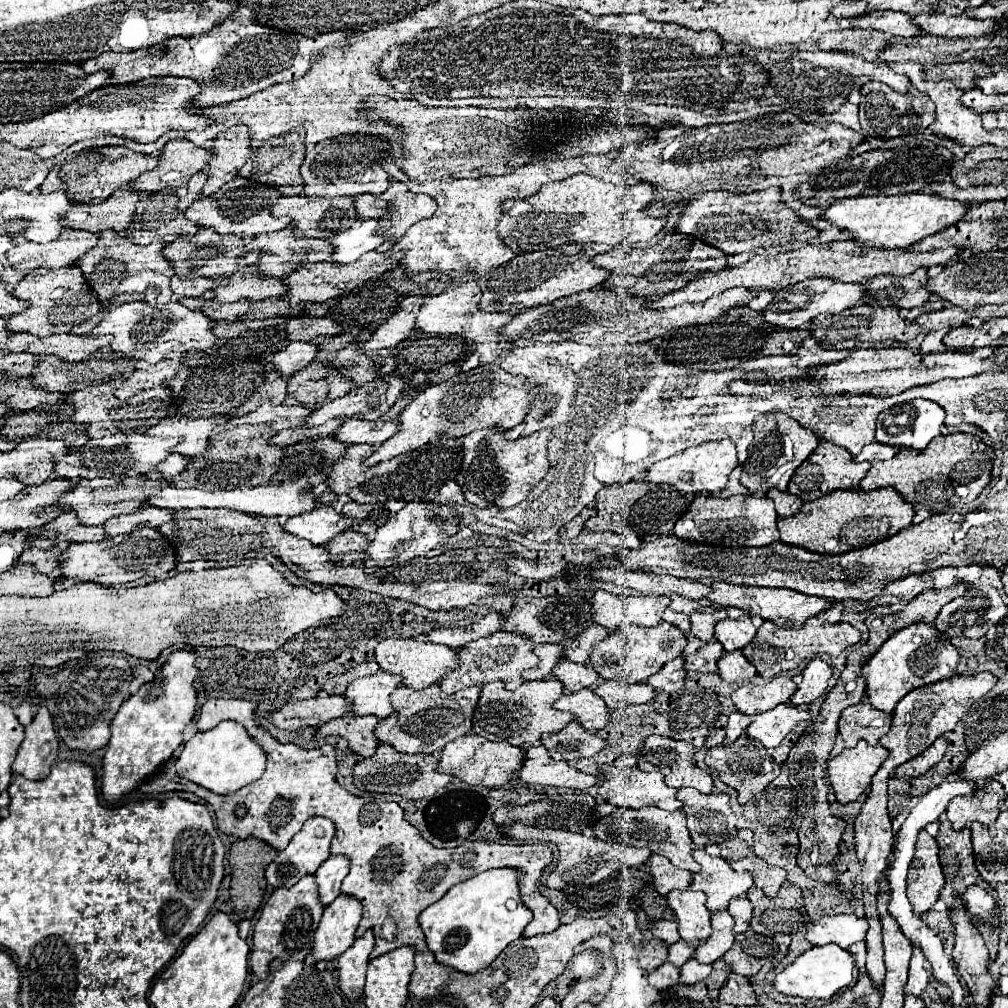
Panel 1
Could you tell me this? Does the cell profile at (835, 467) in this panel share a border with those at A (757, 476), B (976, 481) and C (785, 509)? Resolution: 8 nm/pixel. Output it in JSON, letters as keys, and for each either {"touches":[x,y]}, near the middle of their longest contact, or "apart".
{"A":{"touches":[800,465]},"B":{"touches":[865,474]},"C":{"touches":[796,496]}}

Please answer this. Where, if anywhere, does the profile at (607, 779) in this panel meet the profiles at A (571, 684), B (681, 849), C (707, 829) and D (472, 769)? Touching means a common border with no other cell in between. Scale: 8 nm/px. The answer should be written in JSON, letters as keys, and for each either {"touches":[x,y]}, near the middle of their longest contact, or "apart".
{"A":"apart","B":{"touches":[657,807]},"C":{"touches":[678,799]},"D":"apart"}

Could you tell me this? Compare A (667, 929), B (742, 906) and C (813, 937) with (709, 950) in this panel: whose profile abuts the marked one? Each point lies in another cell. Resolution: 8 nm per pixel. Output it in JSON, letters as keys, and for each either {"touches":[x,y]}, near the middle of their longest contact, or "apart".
{"A":"apart","B":{"touches":[733,920]},"C":"apart"}

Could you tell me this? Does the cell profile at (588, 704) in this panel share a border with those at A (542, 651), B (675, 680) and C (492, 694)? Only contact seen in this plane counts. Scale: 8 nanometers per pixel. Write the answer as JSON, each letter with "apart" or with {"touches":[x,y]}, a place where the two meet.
{"A":"apart","B":"apart","C":{"touches":[562,710]}}

